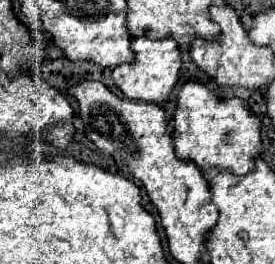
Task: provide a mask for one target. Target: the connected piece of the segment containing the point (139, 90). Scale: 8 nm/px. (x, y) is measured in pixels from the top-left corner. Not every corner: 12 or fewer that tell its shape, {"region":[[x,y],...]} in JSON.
{"region":[[130,36],[112,70],[130,100],[162,102],[180,74],[174,38]]}

